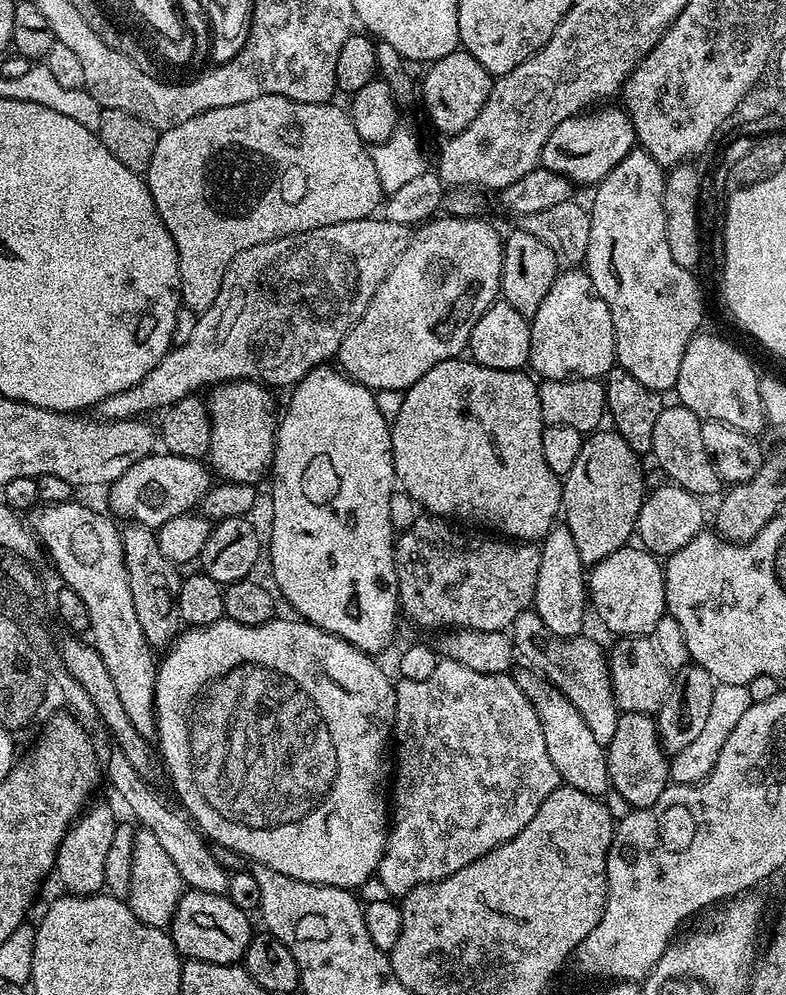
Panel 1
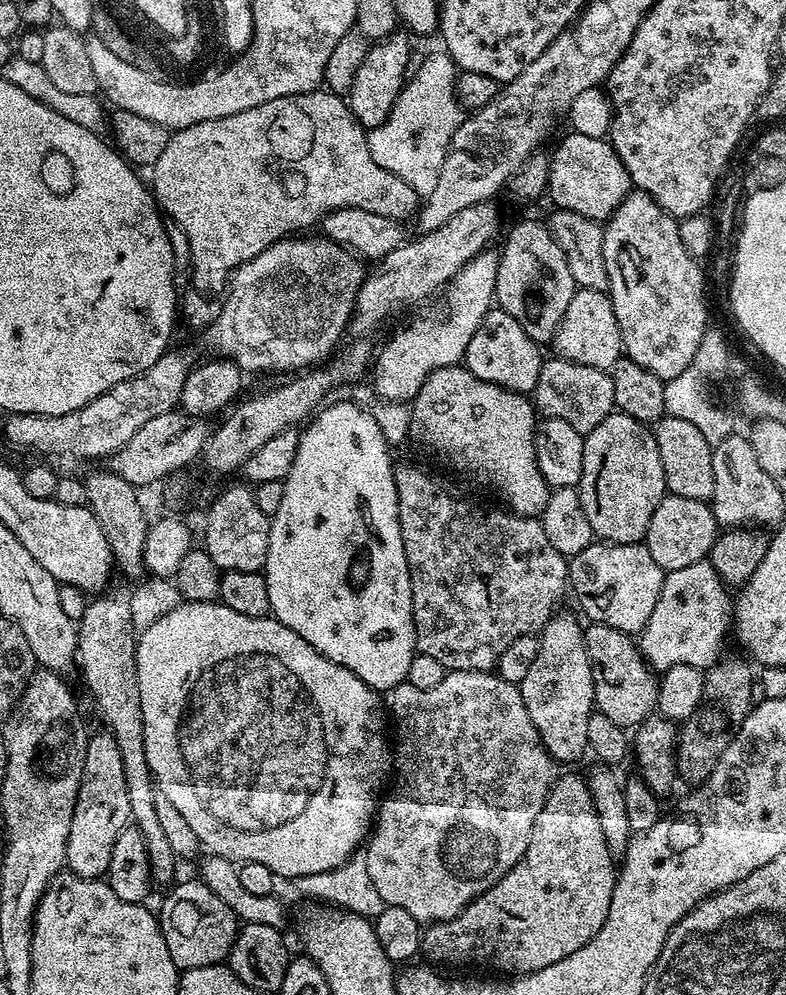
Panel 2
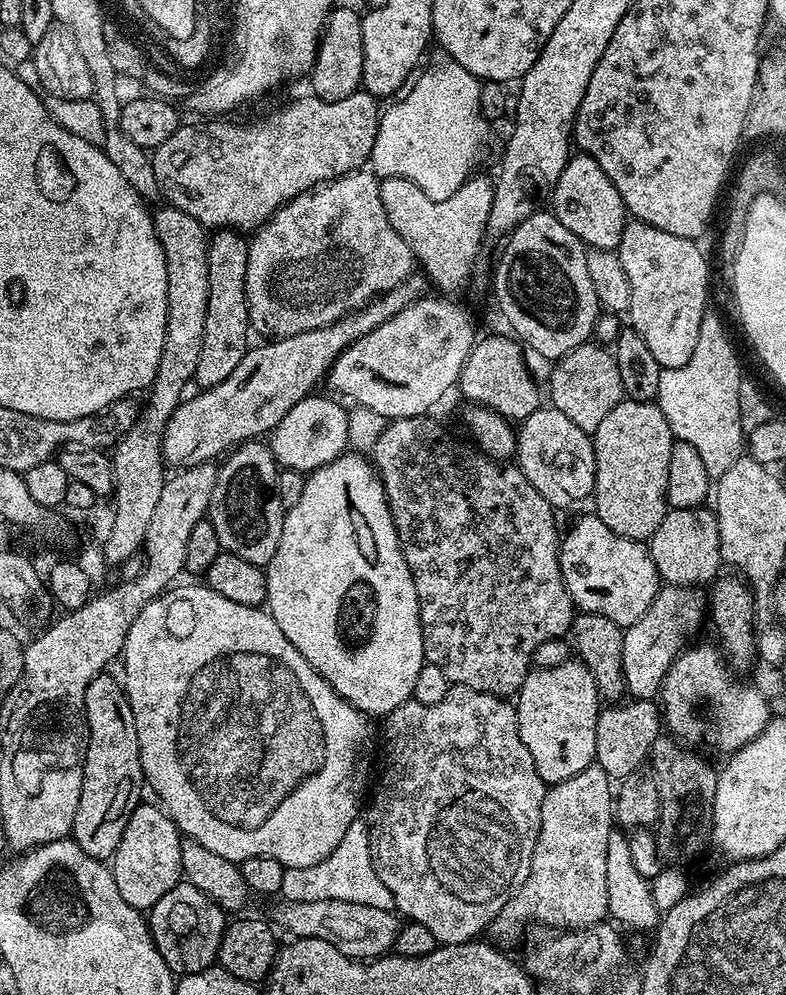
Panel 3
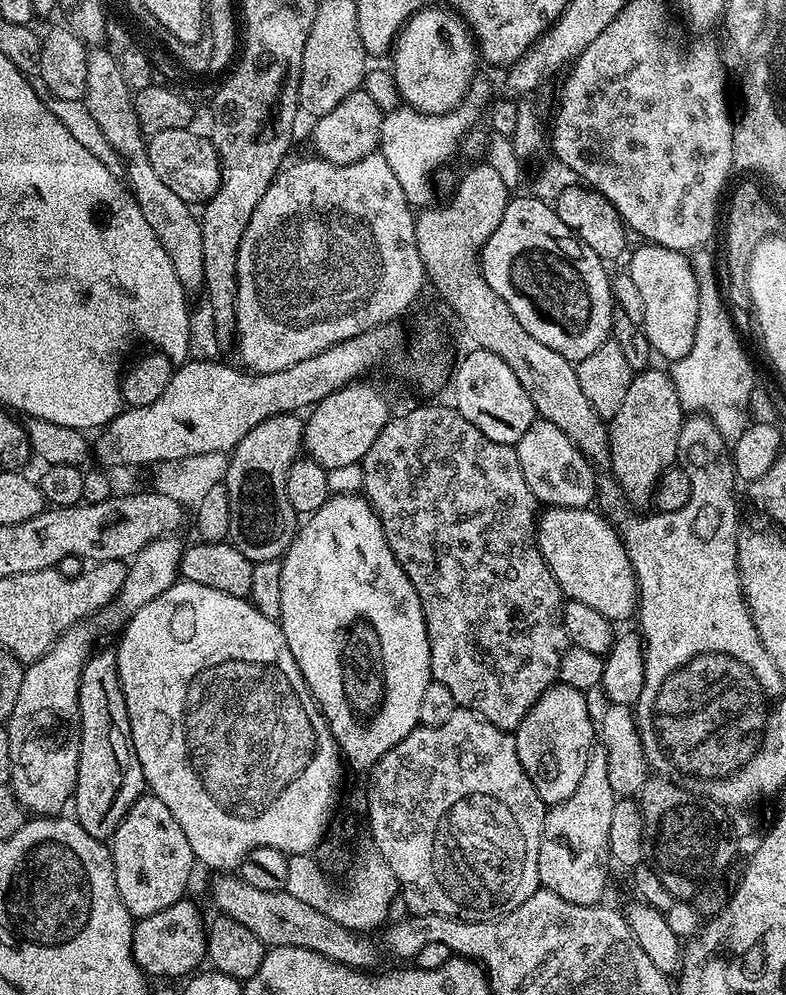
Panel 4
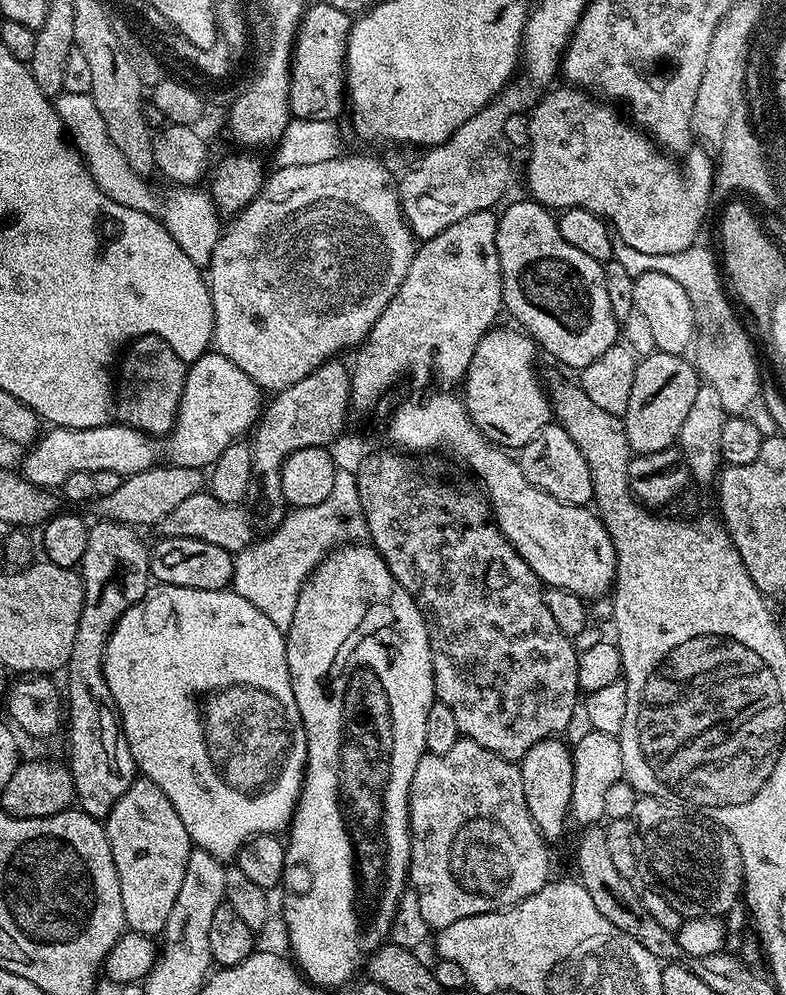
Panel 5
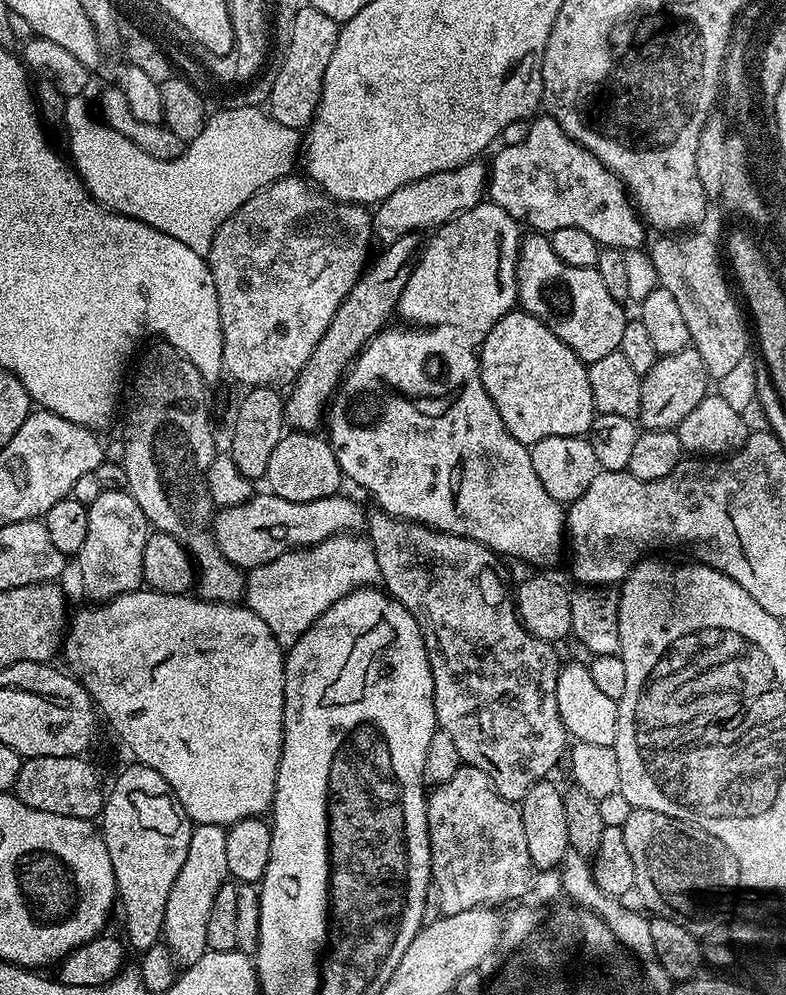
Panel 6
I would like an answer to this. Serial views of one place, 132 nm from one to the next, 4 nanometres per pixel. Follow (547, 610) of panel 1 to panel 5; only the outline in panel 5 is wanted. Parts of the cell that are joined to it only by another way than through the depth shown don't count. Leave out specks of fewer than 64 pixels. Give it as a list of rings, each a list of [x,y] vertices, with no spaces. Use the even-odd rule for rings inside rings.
[[[549,738],[538,742],[530,746],[530,750],[526,750],[526,754],[518,761],[530,818],[534,818],[534,826],[548,842],[553,842],[552,840],[563,834],[564,827],[570,824],[569,816],[572,811],[570,806],[574,786],[572,749],[562,741],[560,738]]]

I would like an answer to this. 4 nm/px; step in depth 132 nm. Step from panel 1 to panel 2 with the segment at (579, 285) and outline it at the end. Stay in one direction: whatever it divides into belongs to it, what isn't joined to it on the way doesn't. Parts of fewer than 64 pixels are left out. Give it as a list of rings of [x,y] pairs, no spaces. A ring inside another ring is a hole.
[[[577,288],[550,344],[551,347],[556,347],[555,355],[561,360],[578,362],[582,366],[612,369],[622,359],[622,345],[618,318],[614,318],[612,301],[609,300],[607,292]]]

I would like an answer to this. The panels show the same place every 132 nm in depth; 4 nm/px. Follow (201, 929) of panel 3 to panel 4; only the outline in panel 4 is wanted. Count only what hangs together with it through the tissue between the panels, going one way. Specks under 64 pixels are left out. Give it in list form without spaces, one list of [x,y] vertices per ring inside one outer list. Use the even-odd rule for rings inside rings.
[[[185,898],[174,902],[174,906],[166,906],[166,910],[158,910],[158,914],[141,916],[133,923],[132,957],[145,976],[188,978],[205,963],[208,954],[206,920],[200,917],[199,910],[190,900]]]

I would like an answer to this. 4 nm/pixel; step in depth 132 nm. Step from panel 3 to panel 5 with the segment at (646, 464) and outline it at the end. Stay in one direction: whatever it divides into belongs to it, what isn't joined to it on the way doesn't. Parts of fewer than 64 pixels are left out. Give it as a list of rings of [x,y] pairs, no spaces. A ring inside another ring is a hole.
[[[657,351],[643,357],[634,370],[634,387],[630,390],[630,402],[626,405],[626,414],[622,417],[629,449],[635,455],[641,456],[673,447],[679,441],[682,422],[686,422],[690,406],[694,406],[694,397],[698,394],[701,383],[702,376],[691,359]]]

